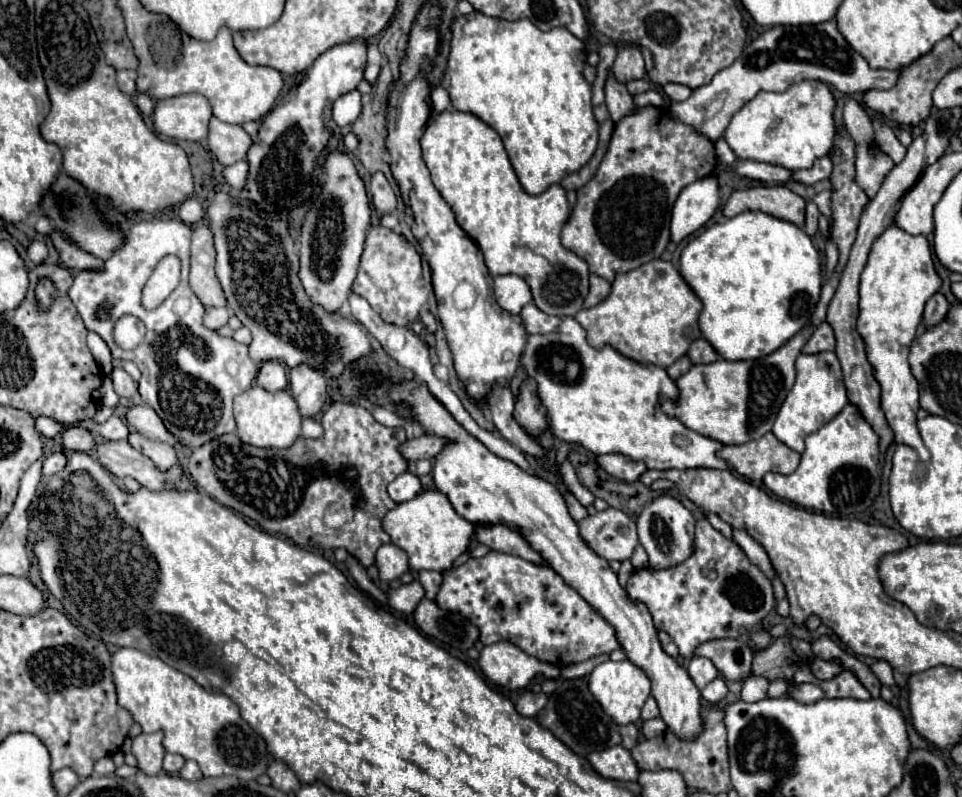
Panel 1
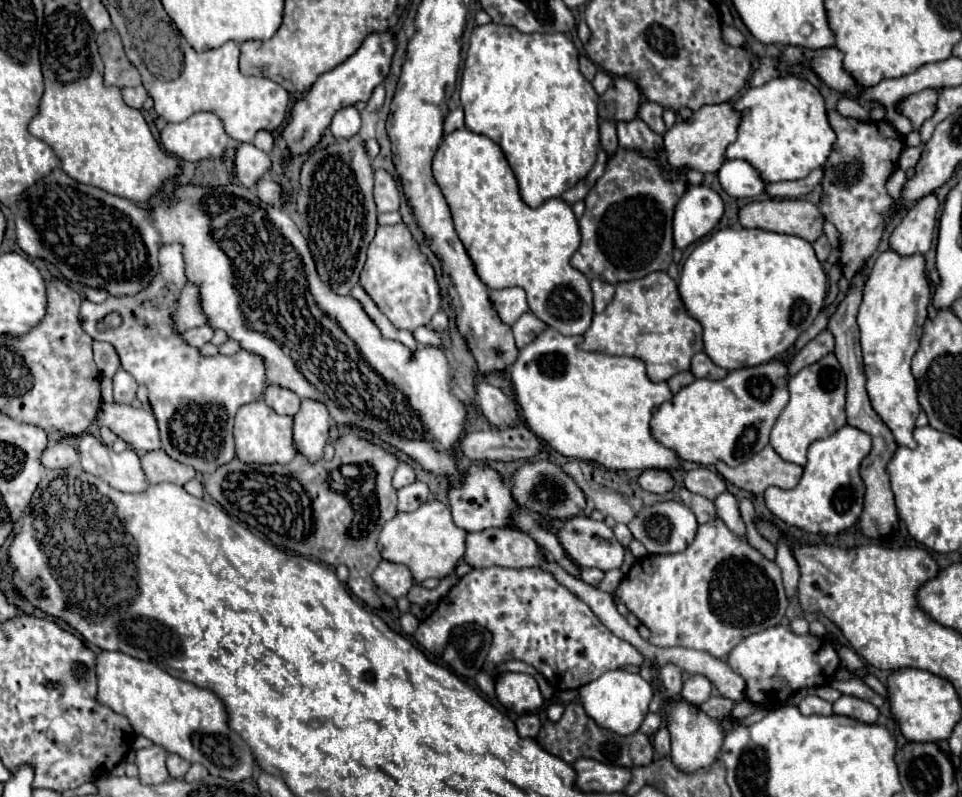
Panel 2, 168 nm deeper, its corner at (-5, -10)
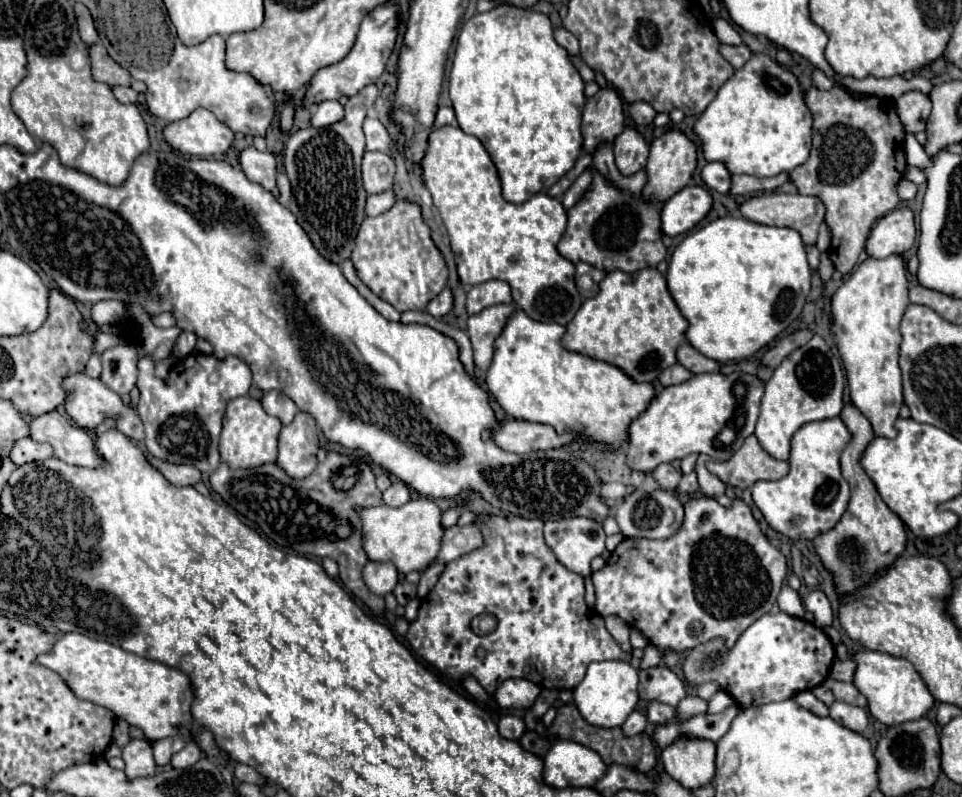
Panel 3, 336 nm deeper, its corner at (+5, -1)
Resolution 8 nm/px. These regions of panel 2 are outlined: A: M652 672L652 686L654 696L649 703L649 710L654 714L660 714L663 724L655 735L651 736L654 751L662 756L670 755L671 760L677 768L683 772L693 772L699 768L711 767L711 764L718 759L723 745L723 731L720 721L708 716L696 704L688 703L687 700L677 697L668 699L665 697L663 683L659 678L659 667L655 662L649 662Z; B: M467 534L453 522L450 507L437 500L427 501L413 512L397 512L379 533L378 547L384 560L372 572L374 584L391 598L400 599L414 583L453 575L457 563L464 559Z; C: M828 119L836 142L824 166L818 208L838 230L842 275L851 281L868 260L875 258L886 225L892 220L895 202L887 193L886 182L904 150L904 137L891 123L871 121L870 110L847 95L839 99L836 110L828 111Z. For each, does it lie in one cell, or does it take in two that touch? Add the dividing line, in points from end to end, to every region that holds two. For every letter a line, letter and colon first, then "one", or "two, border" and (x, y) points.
A: two, border (663, 724), (669, 734), (670, 754)
B: two, border (384, 560), (402, 563), (410, 571), (414, 582)
C: two, border (835, 110), (854, 119), (870, 121)

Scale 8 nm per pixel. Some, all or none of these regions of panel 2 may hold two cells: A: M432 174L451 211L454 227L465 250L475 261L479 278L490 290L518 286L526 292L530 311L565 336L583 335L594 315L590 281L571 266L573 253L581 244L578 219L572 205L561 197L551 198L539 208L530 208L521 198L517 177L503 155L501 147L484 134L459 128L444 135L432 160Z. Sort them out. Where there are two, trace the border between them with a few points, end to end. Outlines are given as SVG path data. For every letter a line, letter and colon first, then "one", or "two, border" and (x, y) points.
A: one

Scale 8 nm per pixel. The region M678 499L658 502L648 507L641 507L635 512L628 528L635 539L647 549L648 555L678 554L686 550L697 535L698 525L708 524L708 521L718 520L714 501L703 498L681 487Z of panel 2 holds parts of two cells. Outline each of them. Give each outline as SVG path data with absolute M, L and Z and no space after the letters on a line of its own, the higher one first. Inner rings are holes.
M681 487L677 497L682 504L685 504L693 514L695 514L698 525L708 524L708 521L718 520L718 514L715 511L714 501L703 498L699 494L695 494Z
M679 499L658 502L648 507L641 507L635 512L633 520L628 524L635 539L647 549L648 555L678 554L686 550L698 531L695 514L682 504Z

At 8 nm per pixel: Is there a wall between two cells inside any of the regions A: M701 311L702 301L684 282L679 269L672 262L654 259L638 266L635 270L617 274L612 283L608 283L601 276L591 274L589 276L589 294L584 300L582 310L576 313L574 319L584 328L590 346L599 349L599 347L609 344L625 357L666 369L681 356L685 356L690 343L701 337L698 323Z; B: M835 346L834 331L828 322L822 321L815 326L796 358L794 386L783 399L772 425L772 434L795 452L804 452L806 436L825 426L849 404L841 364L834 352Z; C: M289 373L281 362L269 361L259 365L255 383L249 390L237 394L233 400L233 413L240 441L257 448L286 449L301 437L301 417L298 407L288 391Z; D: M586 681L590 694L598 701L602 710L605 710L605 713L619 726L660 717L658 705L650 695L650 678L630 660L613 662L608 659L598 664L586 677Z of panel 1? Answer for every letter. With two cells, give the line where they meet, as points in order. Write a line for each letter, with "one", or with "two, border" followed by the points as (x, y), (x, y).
A: two, border (611, 283), (609, 292), (604, 299), (591, 307), (583, 307)
B: two, border (833, 351), (817, 353), (801, 353)
C: two, border (254, 384), (270, 392), (287, 389)
D: two, border (650, 697), (645, 700), (641, 707), (640, 721)

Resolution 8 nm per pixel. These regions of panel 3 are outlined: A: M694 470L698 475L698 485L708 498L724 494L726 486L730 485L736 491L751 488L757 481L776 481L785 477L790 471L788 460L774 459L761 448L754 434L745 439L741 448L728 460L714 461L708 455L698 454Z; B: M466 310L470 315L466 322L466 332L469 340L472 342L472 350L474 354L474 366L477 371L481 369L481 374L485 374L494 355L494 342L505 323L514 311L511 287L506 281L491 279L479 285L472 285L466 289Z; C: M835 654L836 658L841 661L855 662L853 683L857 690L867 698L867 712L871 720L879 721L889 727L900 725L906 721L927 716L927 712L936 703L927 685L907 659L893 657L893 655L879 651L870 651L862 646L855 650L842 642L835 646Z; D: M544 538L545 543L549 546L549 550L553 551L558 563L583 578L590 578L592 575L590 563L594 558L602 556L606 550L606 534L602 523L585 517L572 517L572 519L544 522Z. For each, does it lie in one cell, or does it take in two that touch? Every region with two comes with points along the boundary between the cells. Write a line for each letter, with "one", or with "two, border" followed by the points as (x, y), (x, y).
A: two, border (711, 459), (705, 466), (725, 486)
B: two, border (512, 303), (493, 304), (470, 315)
C: one
D: one

